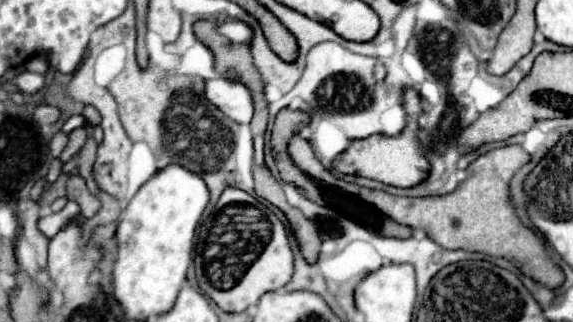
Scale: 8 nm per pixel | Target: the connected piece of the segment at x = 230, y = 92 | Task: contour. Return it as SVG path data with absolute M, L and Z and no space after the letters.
M209 79L205 83L205 97L237 123L249 123L253 119L251 91L239 81Z

